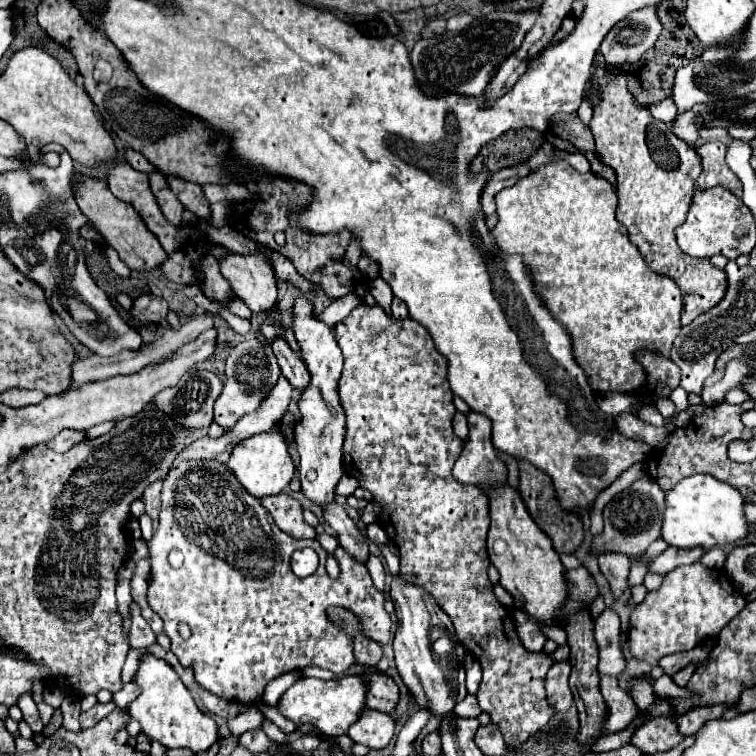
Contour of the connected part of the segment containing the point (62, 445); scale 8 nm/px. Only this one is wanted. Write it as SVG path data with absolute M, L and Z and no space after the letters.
M63 429L59 435L55 435L53 439L49 439L47 445L49 445L53 451L63 453L63 451L67 451L71 445L75 445L75 443L79 443L79 441L83 441L83 439L87 439L85 431L73 431L73 429L65 431L65 429Z

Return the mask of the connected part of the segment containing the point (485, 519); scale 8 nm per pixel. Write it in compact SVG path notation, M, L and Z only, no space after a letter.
M359 305L357 309L353 309L353 313L341 321L341 325L335 327L335 339L345 355L345 367L343 367L343 373L341 373L341 379L339 379L339 385L337 385L337 391L339 391L339 399L341 399L341 407L345 411L345 423L347 423L347 433L345 433L345 449L343 449L343 469L347 475L355 475L359 485L367 491L373 493L373 501L381 507L381 513L377 517L377 523L385 529L387 537L399 547L401 551L401 573L399 573L399 579L409 585L415 585L415 587L421 587L425 589L429 595L435 597L437 605L451 617L453 625L455 625L455 631L457 631L457 639L463 643L463 647L467 647L469 653L473 653L477 657L477 661L481 663L483 667L483 679L481 679L481 685L477 689L477 699L479 699L479 705L483 711L487 711L491 715L491 721L501 729L503 733L503 739L507 745L517 745L517 741L527 741L529 737L533 737L537 731L541 731L549 719L553 717L555 709L547 703L545 699L545 675L551 667L551 659L539 651L539 653L531 653L527 651L519 637L517 637L517 631L515 631L515 621L513 621L513 613L503 607L495 593L493 593L493 583L489 581L487 577L487 567L491 565L489 563L489 555L487 555L487 547L485 547L485 539L487 539L487 529L489 529L489 499L485 495L485 491L477 485L461 485L459 481L453 481L453 475L451 475L451 467L455 465L457 457L461 455L461 449L463 449L463 441L453 433L453 427L451 427L451 419L455 415L455 405L453 405L453 391L447 383L447 359L435 349L433 345L433 339L429 335L429 331L419 325L417 321L413 321L411 317L399 321L395 319L393 315L385 313L385 309L381 305Z

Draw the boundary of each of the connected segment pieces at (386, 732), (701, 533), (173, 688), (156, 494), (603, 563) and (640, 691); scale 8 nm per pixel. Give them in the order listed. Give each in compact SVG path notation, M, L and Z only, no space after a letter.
M365 707L361 711L361 717L349 727L347 735L355 743L367 745L371 749L383 749L393 737L393 727L395 727L395 721L391 715Z
M689 475L665 491L665 511L661 523L661 539L679 549L723 547L735 545L749 535L751 525L743 517L743 499L729 483L711 475Z
M151 653L141 655L139 669L133 677L133 683L141 689L141 693L129 705L129 713L133 719L141 723L141 729L151 739L163 743L169 749L189 747L193 753L207 751L217 741L219 733L215 721L197 707L193 695L189 693L189 689L183 685L183 681L167 661Z
M157 479L153 485L144 490L142 500L145 505L145 513L152 519L158 519L161 507L161 490L163 479Z
M601 553L599 559L599 569L601 573L609 579L613 595L621 595L623 589L627 589L627 575L631 567L631 559L625 557L623 553Z
M633 681L631 683L631 693L633 693L633 699L635 699L639 711L649 709L653 705L653 701L655 701L653 691L651 691L651 687L649 687L647 681Z

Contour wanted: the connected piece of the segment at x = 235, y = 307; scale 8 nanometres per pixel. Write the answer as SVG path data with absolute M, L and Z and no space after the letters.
M233 299L229 305L227 305L227 309L231 311L231 313L235 313L235 315L239 315L239 317L245 317L245 319L249 319L251 317L251 313L249 313L249 307L241 301L241 299Z

